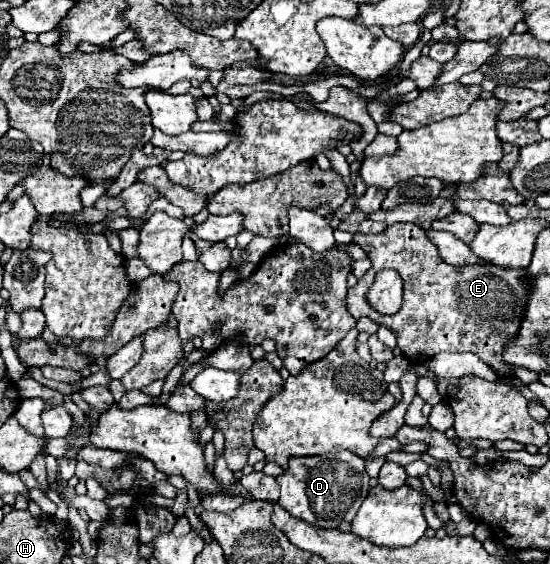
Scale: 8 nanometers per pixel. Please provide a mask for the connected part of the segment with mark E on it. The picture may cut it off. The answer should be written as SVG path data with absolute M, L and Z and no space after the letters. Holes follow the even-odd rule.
M413 223L389 225L376 235L356 233L351 242L359 245L373 263L347 293L347 309L353 317L359 319L365 315L389 327L397 335L397 347L409 357L409 361L427 361L441 351L469 351L479 355L497 375L513 375L511 367L501 359L501 351L507 339L515 337L519 331L525 311L529 279L525 269L505 269L495 265L451 267L439 257L435 245L431 245L427 231ZM381 269L395 269L403 279L403 305L399 313L377 313L367 301L367 293Z

